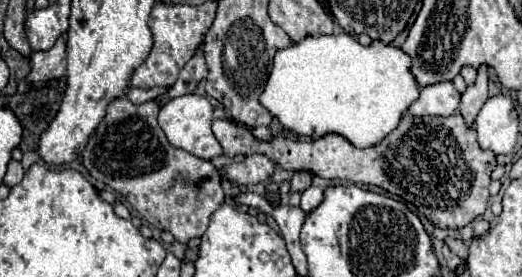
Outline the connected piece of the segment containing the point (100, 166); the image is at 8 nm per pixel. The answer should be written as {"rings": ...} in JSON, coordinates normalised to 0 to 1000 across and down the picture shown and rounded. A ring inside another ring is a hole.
{"rings":[[[239,347],[216,361],[205,419],[170,498],[155,578],[178,643],[239,708],[289,816],[320,830],[339,874],[358,881],[366,859],[393,845],[400,780],[431,729],[431,700],[420,621],[400,578],[385,578],[324,520],[301,448],[301,404],[297,361],[278,375],[255,375]]]}

